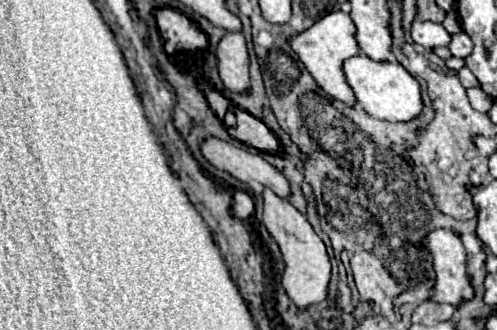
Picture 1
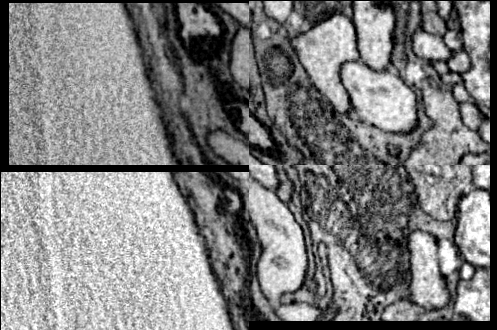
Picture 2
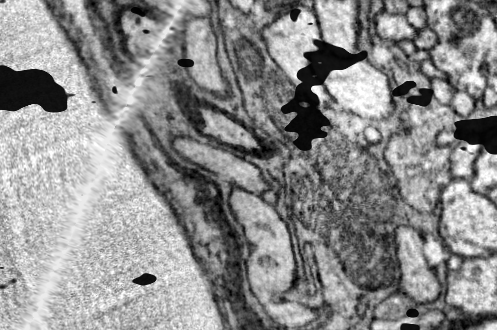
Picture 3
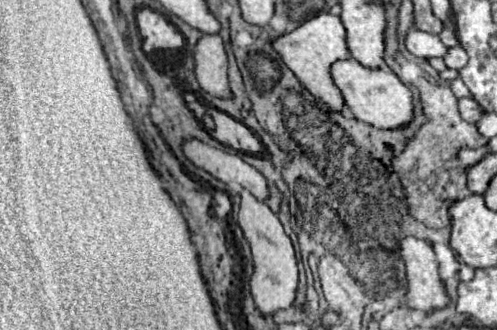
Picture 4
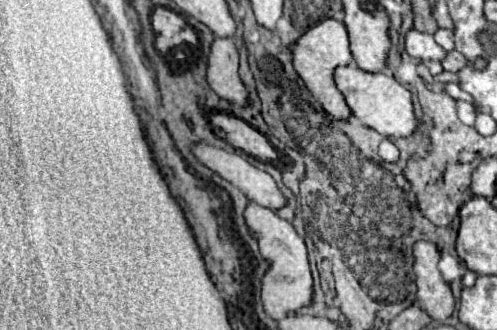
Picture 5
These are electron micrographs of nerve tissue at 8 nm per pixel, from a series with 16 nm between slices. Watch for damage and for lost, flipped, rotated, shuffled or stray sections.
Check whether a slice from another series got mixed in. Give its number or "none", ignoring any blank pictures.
none

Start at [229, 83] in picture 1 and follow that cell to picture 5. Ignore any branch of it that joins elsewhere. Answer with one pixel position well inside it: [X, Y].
[223, 76]

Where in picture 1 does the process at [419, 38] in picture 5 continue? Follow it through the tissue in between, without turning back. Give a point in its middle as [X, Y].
[429, 35]

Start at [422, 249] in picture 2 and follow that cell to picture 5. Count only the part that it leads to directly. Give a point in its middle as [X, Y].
[434, 292]

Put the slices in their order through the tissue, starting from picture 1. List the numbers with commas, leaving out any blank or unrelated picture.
1, 4, 2, 3, 5

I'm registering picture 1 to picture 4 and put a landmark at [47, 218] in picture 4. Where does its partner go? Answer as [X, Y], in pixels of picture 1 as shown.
[76, 231]

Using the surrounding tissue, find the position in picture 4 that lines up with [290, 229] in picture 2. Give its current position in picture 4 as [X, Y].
[282, 242]

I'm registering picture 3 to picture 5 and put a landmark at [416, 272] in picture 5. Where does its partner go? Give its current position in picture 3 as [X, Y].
[401, 258]

